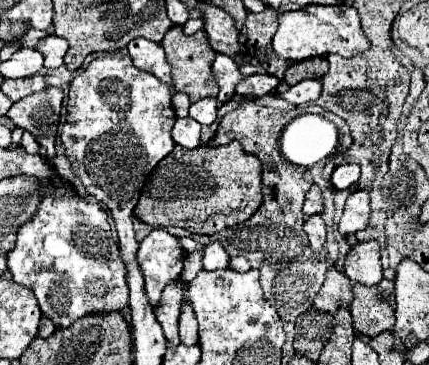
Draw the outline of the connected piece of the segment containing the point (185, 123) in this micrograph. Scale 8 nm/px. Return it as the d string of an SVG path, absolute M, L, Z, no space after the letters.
M177 119L175 125L173 125L173 141L181 147L187 147L187 149L193 149L197 145L201 145L199 141L199 131L201 131L201 123L197 123L195 119Z

